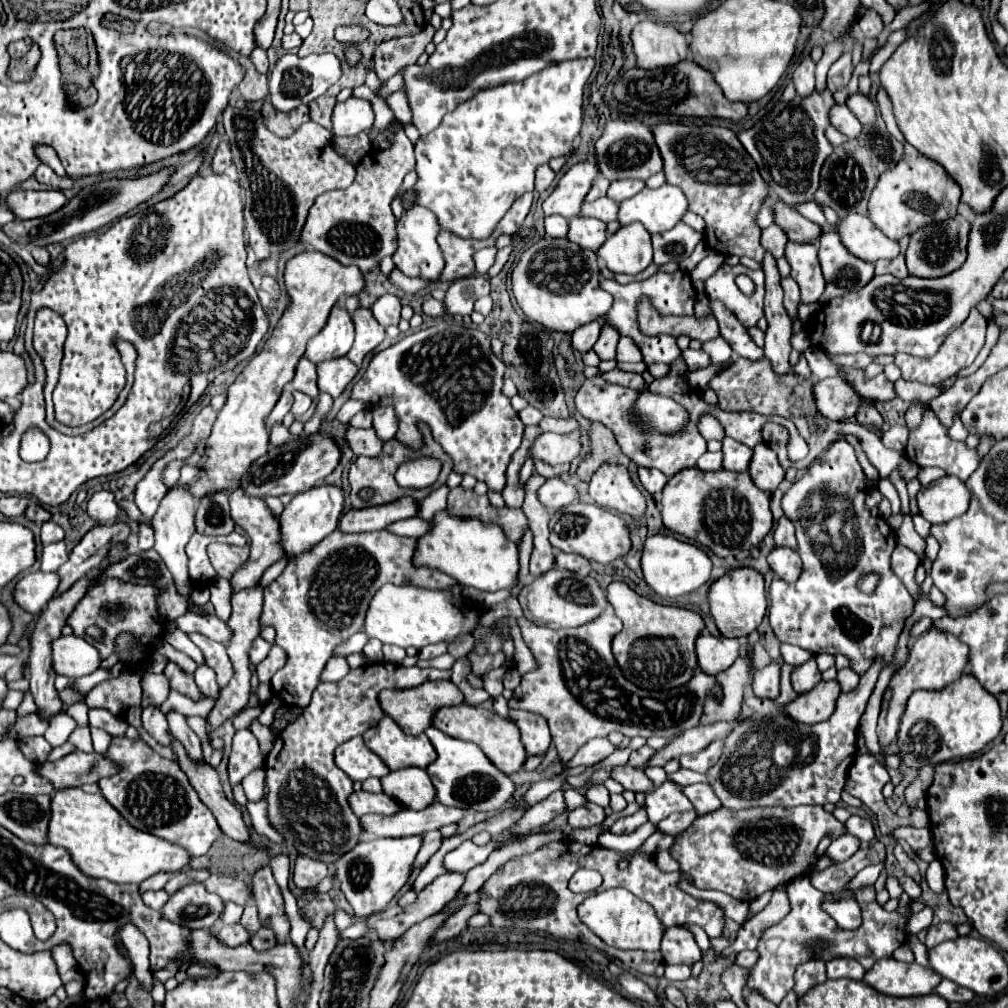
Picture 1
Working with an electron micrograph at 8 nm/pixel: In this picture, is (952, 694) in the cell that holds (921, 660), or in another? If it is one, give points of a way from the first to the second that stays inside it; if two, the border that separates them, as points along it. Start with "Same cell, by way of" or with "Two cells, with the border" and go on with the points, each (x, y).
Two cells, with the border (896, 741), (896, 733), (901, 715), (905, 711), (908, 698), (916, 690), (941, 690), (948, 684), (959, 680), (966, 672)

